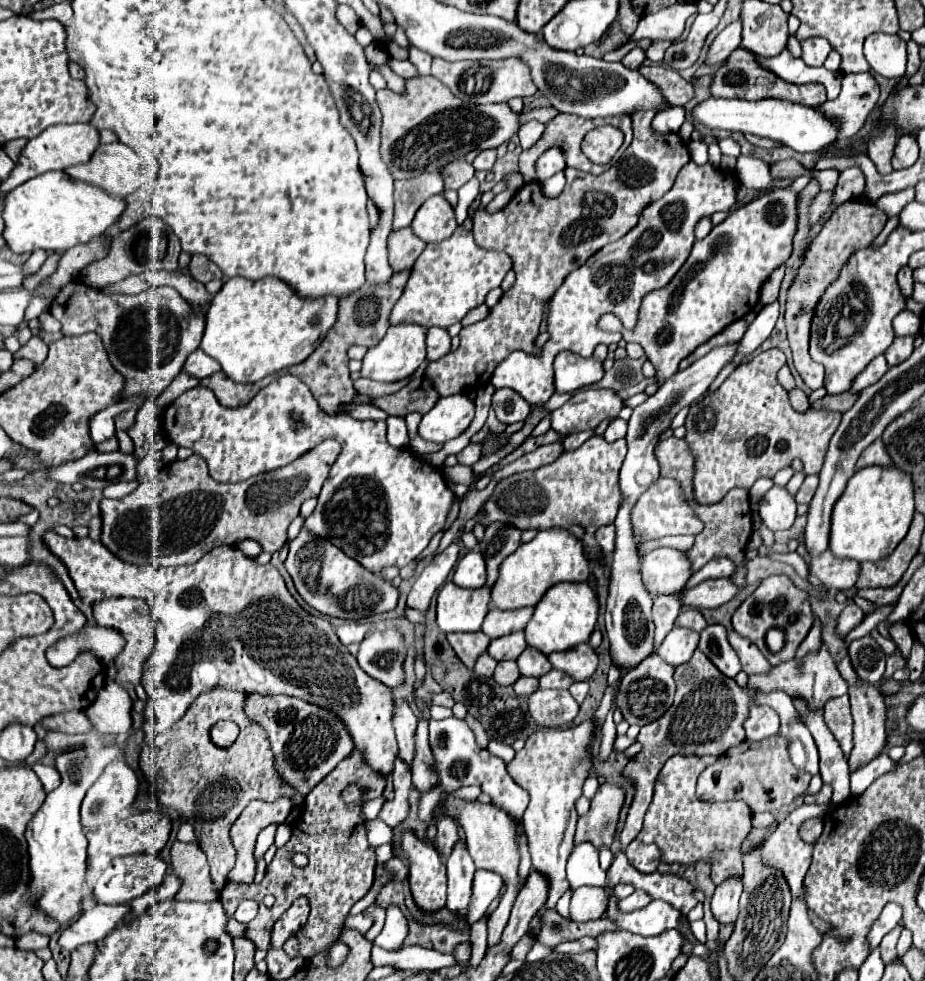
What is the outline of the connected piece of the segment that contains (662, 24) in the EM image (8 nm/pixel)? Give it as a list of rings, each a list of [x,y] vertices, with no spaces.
[[[675,4],[669,8],[663,8],[659,12],[647,14],[641,18],[635,34],[631,40],[661,40],[661,38],[679,38],[685,30],[685,22],[689,16],[697,14],[695,4]]]

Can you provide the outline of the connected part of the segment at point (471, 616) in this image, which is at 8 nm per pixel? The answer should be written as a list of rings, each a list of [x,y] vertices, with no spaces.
[[[447,582],[437,596],[437,624],[439,630],[449,632],[479,632],[483,618],[489,612],[489,588],[467,590]]]

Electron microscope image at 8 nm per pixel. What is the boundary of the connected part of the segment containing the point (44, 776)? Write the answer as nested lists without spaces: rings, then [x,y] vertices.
[[[37,762],[37,764],[31,764],[29,768],[39,776],[39,780],[43,782],[45,792],[51,792],[59,786],[59,772],[53,766],[43,766],[43,764]]]

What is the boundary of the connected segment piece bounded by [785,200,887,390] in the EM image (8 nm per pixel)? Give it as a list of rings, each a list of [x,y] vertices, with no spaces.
[[[849,200],[843,206],[839,206],[835,210],[835,214],[831,216],[831,222],[827,222],[823,226],[823,230],[819,232],[819,236],[813,240],[807,256],[803,258],[801,268],[797,270],[797,276],[789,288],[787,294],[787,310],[785,310],[785,324],[787,324],[787,334],[789,334],[789,344],[793,350],[793,362],[795,368],[799,372],[799,376],[803,378],[803,382],[811,388],[817,390],[823,386],[823,378],[825,378],[825,370],[823,366],[819,366],[817,362],[811,360],[809,356],[809,324],[815,312],[815,302],[819,300],[819,294],[823,294],[823,290],[827,288],[827,282],[833,282],[839,276],[839,270],[843,266],[843,262],[847,262],[847,258],[855,252],[861,250],[863,246],[869,246],[879,232],[883,230],[887,222],[887,214],[881,212],[877,206],[871,206],[867,202],[861,200]]]

